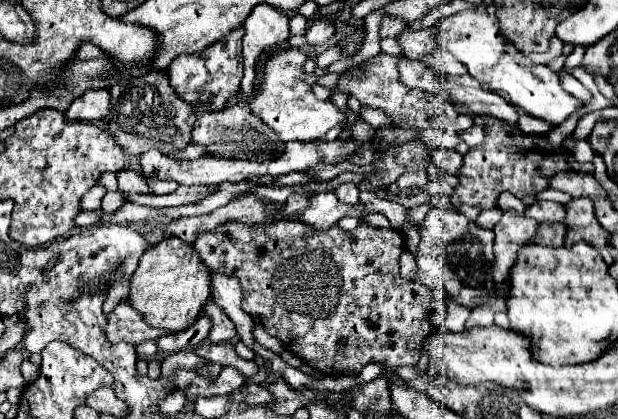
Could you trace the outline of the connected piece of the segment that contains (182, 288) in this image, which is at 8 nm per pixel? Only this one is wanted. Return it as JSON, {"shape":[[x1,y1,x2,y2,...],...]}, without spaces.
{"shape":[[170,236,144,252,142,260,138,262,138,270,130,280,128,300,144,316,146,324,166,328,168,332,180,332,196,322,202,304,206,304,210,298,210,288,210,268,202,264,198,250,192,244]]}

